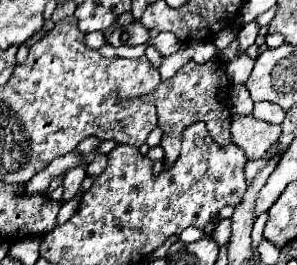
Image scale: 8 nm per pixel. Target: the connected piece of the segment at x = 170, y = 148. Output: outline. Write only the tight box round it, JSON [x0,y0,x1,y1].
[146,60,230,164]

